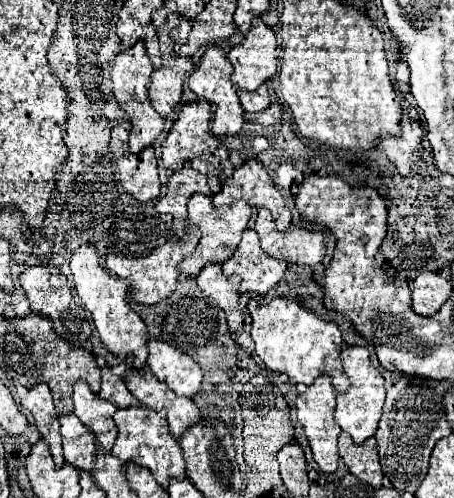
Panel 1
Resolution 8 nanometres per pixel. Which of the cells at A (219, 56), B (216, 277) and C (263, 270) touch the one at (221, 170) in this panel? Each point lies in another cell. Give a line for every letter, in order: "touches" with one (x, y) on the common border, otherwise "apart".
A: touches (211, 115)
B: apart
C: apart

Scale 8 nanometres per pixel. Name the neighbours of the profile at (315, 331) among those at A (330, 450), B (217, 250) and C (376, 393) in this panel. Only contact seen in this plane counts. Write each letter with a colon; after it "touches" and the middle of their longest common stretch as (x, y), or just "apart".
A: touches (318, 377)
B: apart
C: touches (344, 372)

